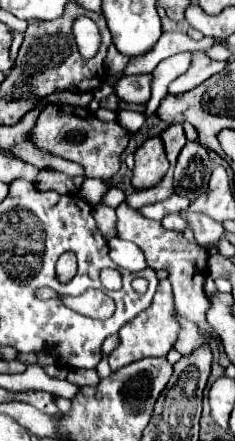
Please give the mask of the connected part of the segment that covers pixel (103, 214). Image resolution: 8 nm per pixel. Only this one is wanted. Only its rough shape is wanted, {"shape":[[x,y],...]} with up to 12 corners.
{"shape":[[93,207],[105,239],[115,237],[115,209]]}

